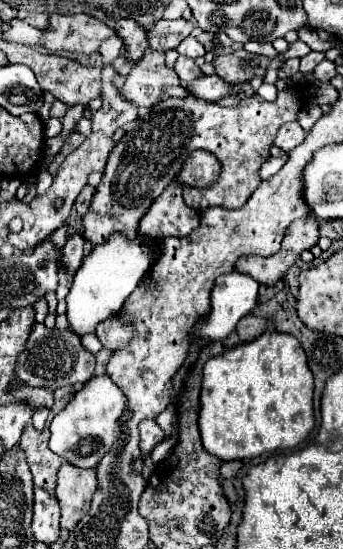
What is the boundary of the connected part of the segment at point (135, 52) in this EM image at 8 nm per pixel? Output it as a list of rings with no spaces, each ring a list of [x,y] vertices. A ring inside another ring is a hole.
[[[122,19],[122,21],[118,21],[118,25],[114,29],[122,37],[122,41],[128,45],[126,57],[132,61],[142,59],[144,51],[148,49],[148,37],[146,37],[148,29],[138,25],[134,19]]]

